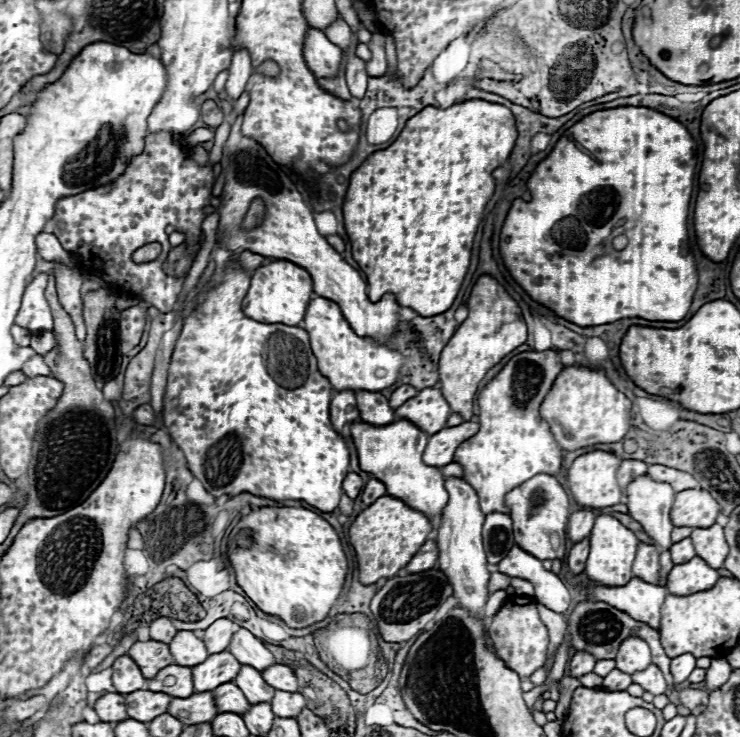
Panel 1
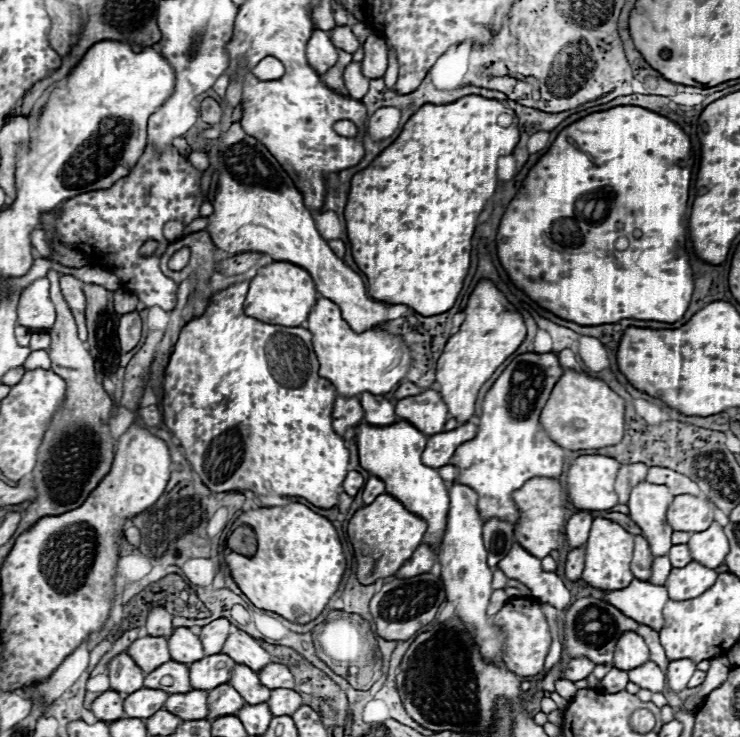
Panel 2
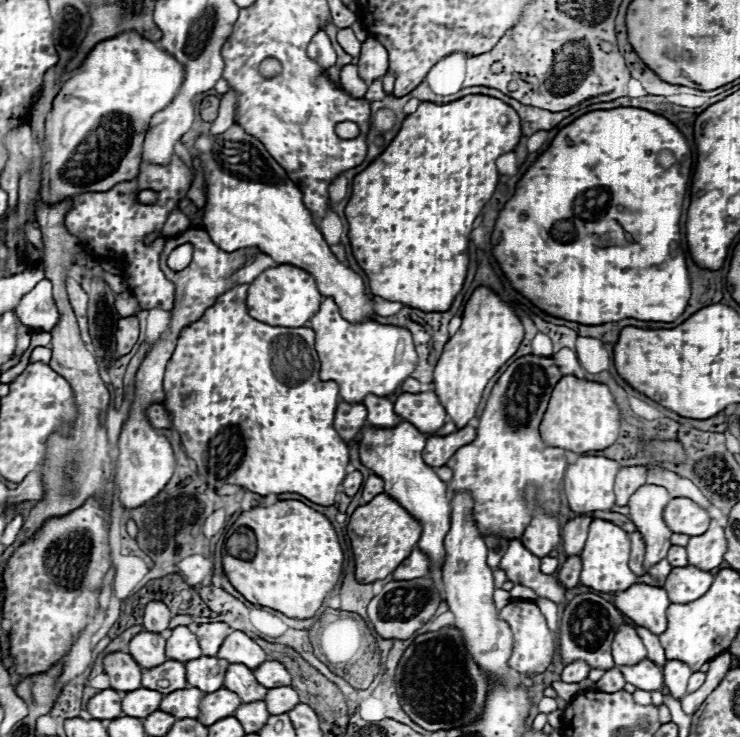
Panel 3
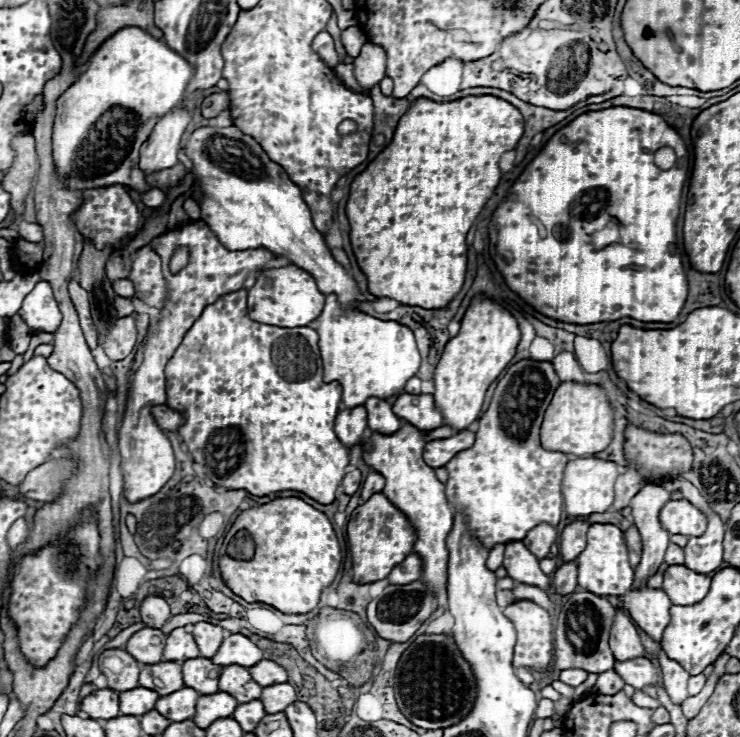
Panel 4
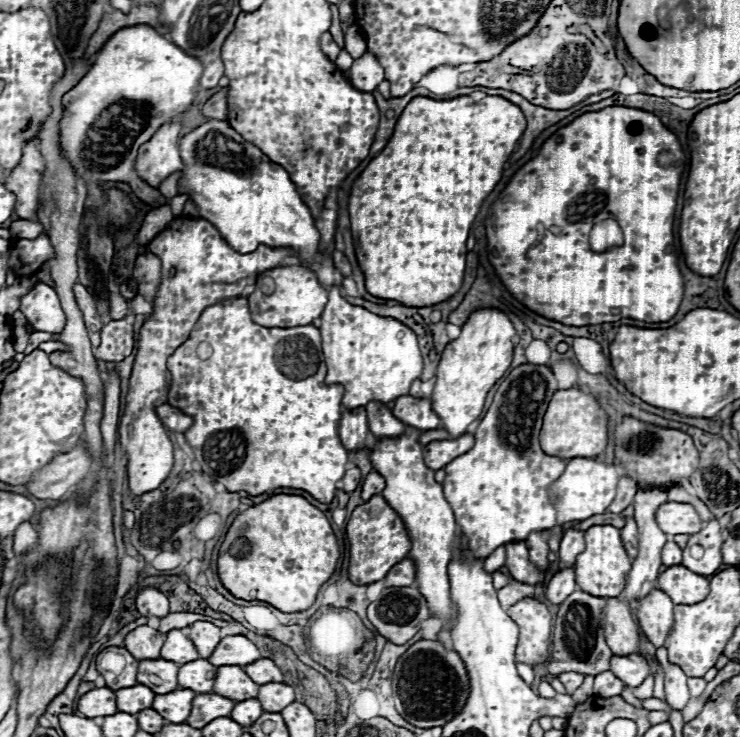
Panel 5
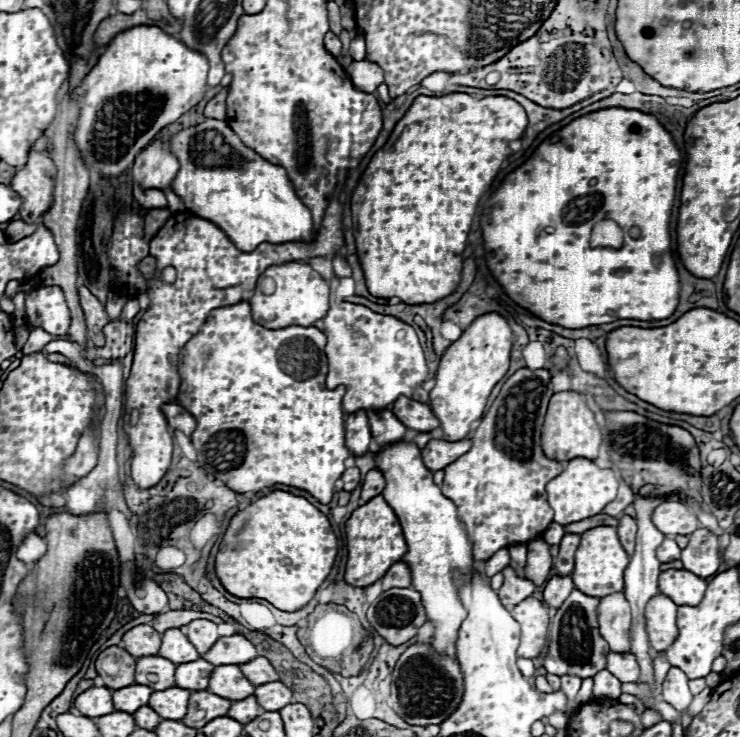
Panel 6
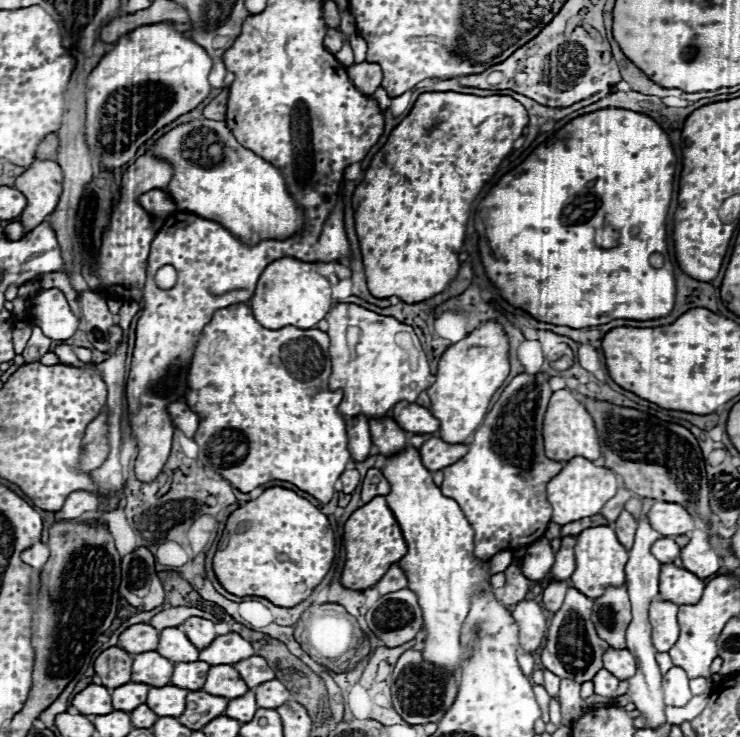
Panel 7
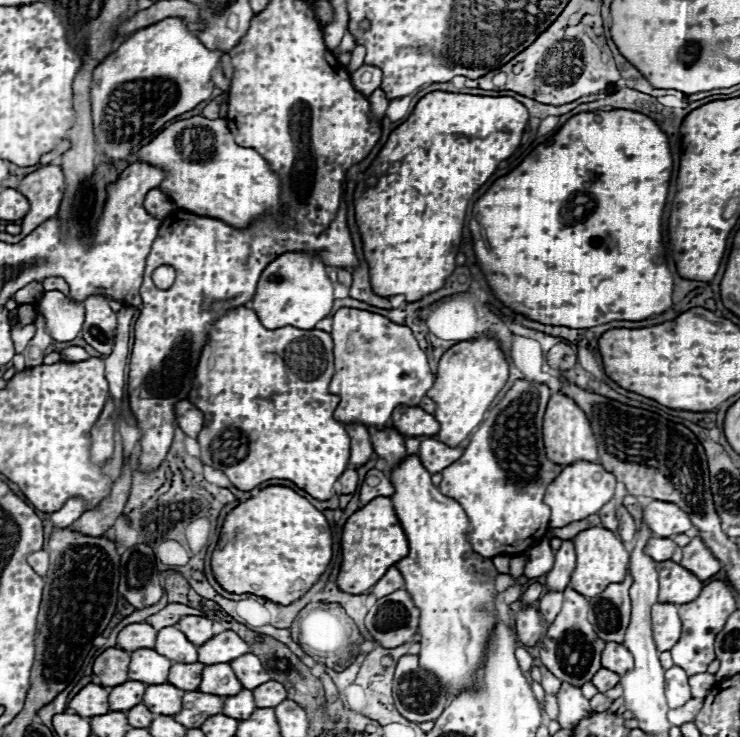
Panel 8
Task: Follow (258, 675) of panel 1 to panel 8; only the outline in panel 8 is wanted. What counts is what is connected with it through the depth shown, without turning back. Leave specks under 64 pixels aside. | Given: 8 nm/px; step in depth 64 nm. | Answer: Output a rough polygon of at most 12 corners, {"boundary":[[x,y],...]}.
{"boundary":[[230,664],[202,672],[200,692],[234,696],[244,686]]}

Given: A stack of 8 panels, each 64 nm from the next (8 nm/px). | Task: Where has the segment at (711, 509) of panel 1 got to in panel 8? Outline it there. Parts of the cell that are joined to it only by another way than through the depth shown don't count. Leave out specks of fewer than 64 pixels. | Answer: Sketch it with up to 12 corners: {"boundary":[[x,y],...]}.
{"boundary":[[654,500],[644,524],[656,536],[686,534],[692,522],[672,502]]}

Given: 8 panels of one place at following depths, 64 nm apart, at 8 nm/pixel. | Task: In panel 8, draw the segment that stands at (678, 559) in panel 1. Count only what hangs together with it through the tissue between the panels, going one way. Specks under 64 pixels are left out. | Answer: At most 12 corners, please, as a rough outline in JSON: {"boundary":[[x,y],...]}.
{"boundary":[[648,540],[646,552],[656,560],[670,560],[676,550],[674,540]]}

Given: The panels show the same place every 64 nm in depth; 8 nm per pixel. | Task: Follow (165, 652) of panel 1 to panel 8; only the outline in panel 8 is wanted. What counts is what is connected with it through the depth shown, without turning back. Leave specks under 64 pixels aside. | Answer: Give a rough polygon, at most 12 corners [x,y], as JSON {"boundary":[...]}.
{"boundary":[[130,624],[118,634],[118,648],[154,648],[150,624]]}

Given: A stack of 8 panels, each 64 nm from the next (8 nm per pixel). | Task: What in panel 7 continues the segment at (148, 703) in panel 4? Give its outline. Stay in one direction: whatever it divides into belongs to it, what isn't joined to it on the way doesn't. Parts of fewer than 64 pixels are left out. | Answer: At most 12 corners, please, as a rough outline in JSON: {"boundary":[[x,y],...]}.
{"boundary":[[128,682],[112,690],[114,710],[132,712],[146,702],[148,684]]}

